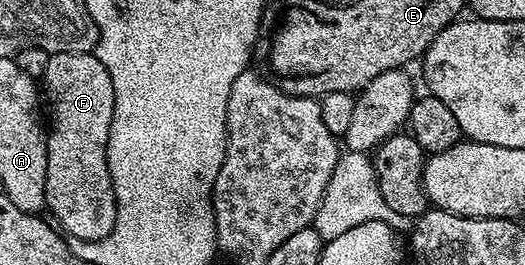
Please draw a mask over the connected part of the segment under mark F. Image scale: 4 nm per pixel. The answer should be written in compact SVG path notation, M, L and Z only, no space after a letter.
M55 53L50 55L47 72L44 73L41 79L41 86L46 105L47 102L49 104L49 112L47 108L47 114L48 117L49 114L51 116L51 124L49 120L47 130L47 172L44 190L46 209L55 216L56 219L54 221L68 237L82 242L94 242L95 240L105 239L110 234L112 228L114 228L115 220L117 219L117 201L114 198L114 188L111 184L110 169L107 168L106 160L107 137L110 135L111 120L114 116L114 84L111 83L110 73L107 72L107 68L103 67L102 62L94 53Z

